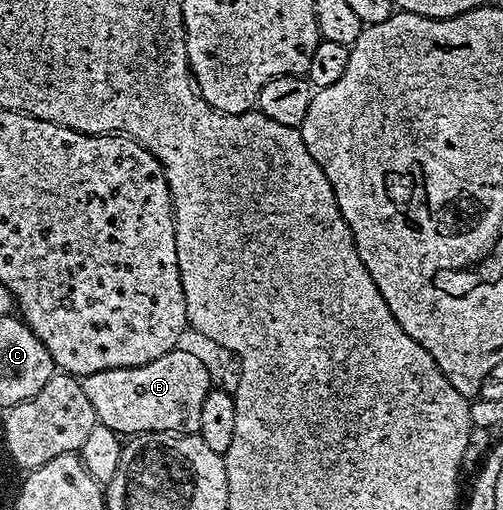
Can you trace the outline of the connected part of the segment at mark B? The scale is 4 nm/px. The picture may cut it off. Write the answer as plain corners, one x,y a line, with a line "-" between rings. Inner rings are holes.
176,349
165,353
165,357
157,357
157,361
149,365
129,369
105,369
101,373
82,376
85,397
89,397
89,405
93,405
96,420
116,431
121,437
143,435
146,431
198,432
201,405
205,405
205,397
213,389
213,371
211,373
203,364
201,356
183,350

